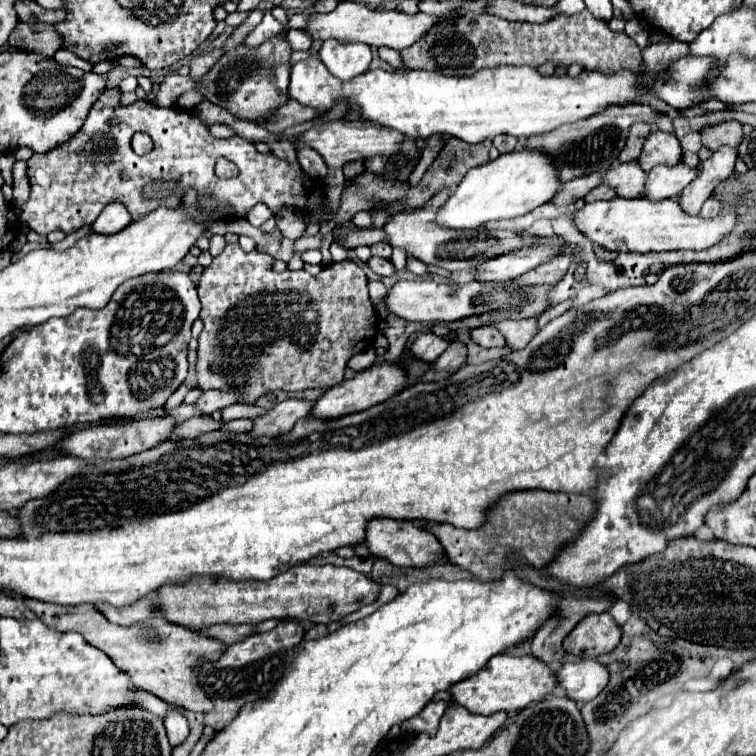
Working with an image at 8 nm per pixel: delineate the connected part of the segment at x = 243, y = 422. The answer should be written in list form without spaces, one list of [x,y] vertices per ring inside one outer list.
[[[236,419],[222,425],[220,430],[228,433],[244,433],[249,432],[252,427],[253,421],[250,419]]]

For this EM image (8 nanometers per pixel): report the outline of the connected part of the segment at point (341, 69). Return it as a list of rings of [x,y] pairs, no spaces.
[[[325,40],[321,44],[319,58],[335,78],[351,80],[357,74],[369,70],[371,48],[363,44],[341,44],[335,40]]]

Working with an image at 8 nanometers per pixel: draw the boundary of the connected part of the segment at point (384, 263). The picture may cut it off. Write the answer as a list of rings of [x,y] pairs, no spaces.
[[[373,256],[373,258],[369,260],[369,268],[371,268],[375,274],[379,274],[379,276],[393,276],[393,272],[395,272],[393,262],[391,262],[391,260],[385,260],[385,258],[379,258],[379,256]]]

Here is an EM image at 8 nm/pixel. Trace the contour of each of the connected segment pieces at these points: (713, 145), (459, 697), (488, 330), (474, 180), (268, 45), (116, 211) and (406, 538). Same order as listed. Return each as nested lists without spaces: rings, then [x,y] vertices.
[[[727,120],[727,122],[713,124],[713,126],[705,126],[701,130],[701,140],[703,140],[703,146],[709,150],[717,150],[723,144],[737,148],[743,140],[743,130],[739,122]]]
[[[497,654],[489,660],[489,668],[483,668],[471,678],[461,680],[459,684],[449,688],[451,702],[467,708],[473,714],[489,716],[493,712],[505,710],[523,710],[533,702],[543,700],[555,686],[553,670],[533,656],[511,656],[511,654]]]
[[[481,326],[481,328],[475,328],[471,332],[471,338],[475,344],[479,344],[481,348],[495,348],[495,346],[507,346],[505,338],[501,336],[499,330],[491,328],[491,326]]]
[[[519,150],[501,154],[497,160],[487,162],[479,168],[471,168],[461,184],[453,190],[447,202],[437,210],[435,222],[443,228],[479,228],[493,220],[507,220],[523,216],[537,206],[549,202],[561,188],[557,168],[553,162],[535,150]]]
[[[273,38],[257,48],[237,46],[229,50],[211,72],[207,72],[201,78],[201,92],[207,100],[213,104],[219,104],[221,108],[227,108],[231,114],[255,120],[255,118],[267,118],[271,110],[275,110],[279,104],[285,104],[287,98],[287,86],[289,86],[289,56],[291,48],[287,40]]]
[[[109,204],[105,210],[97,216],[97,220],[91,224],[91,232],[95,234],[117,234],[131,222],[131,214],[121,204]]]
[[[371,518],[365,526],[365,542],[371,556],[385,558],[395,566],[427,566],[431,562],[443,562],[443,548],[439,540],[425,528],[407,520]]]

